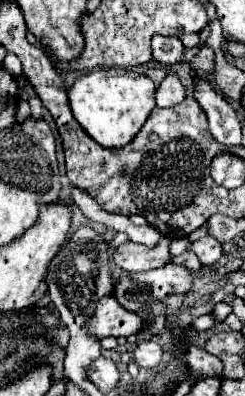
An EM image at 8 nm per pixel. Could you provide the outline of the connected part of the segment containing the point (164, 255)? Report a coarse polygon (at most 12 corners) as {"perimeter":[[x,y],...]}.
{"perimeter":[[170,239],[146,249],[128,241],[114,251],[124,271],[150,271],[170,261]]}

